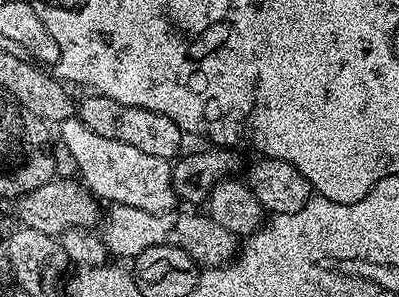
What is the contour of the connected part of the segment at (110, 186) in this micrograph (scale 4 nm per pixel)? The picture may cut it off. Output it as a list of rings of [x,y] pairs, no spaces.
[[[77,116],[66,118],[63,122],[58,123],[57,138],[58,141],[65,144],[65,148],[69,148],[69,152],[77,160],[79,178],[96,199],[117,206],[141,208],[145,212],[154,214],[176,209],[177,199],[171,187],[172,163],[168,159],[161,156],[149,156],[145,152],[131,147],[130,144],[121,144],[121,140],[109,140],[109,136],[97,136],[97,132],[89,132],[87,125]]]

